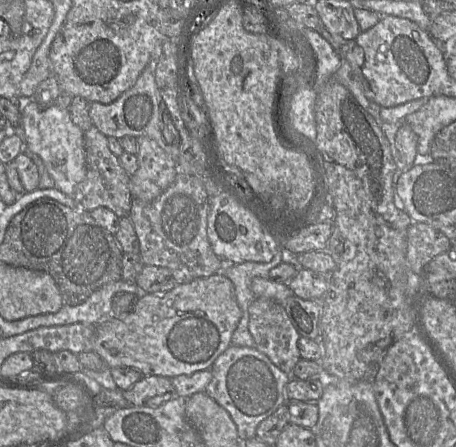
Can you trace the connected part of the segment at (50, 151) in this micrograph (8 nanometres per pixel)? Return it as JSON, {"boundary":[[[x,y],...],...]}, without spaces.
{"boundary":[[[25,101],[22,107],[21,125],[27,148],[38,155],[55,183],[55,187],[72,197],[75,186],[86,176],[84,131],[71,119],[68,108],[54,104],[42,110],[34,101]]]}

